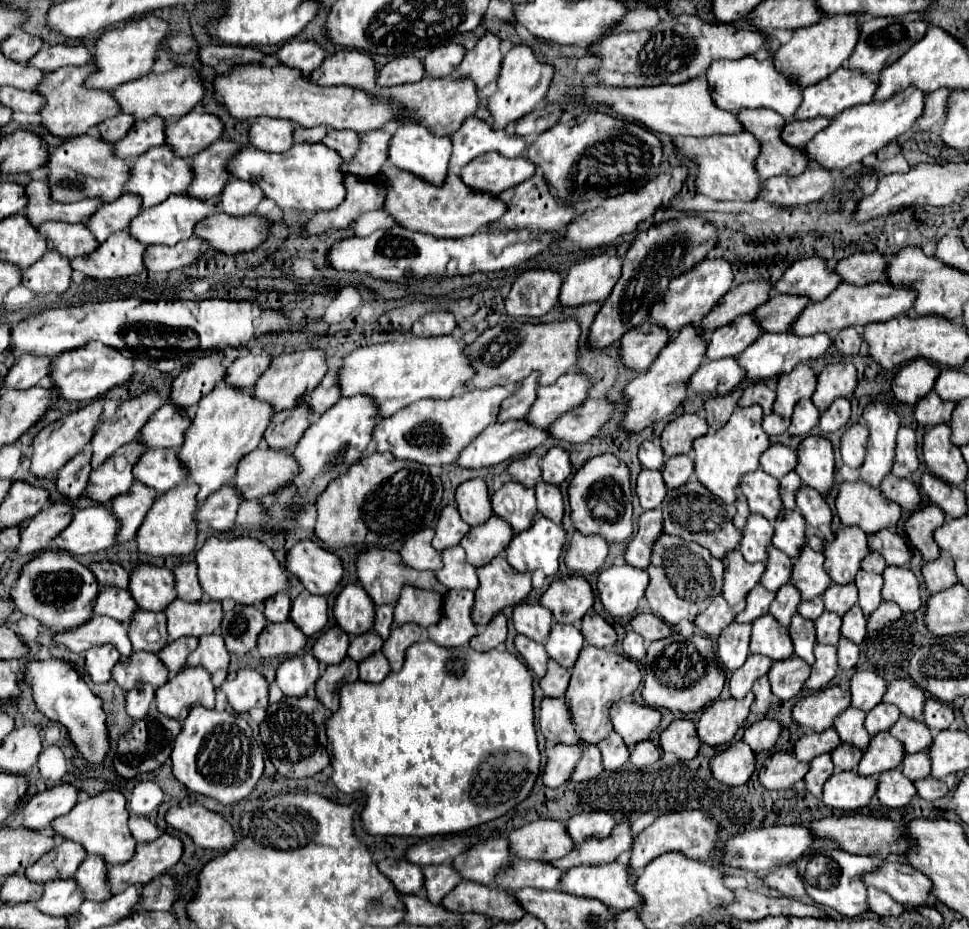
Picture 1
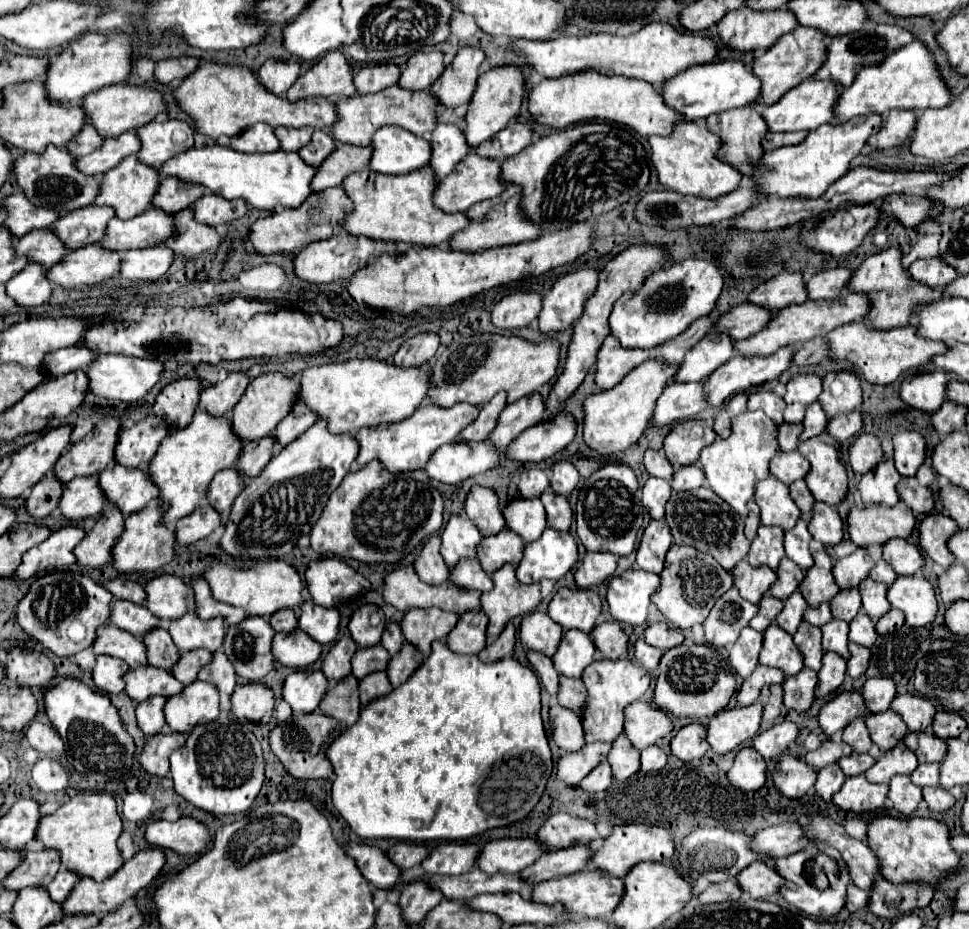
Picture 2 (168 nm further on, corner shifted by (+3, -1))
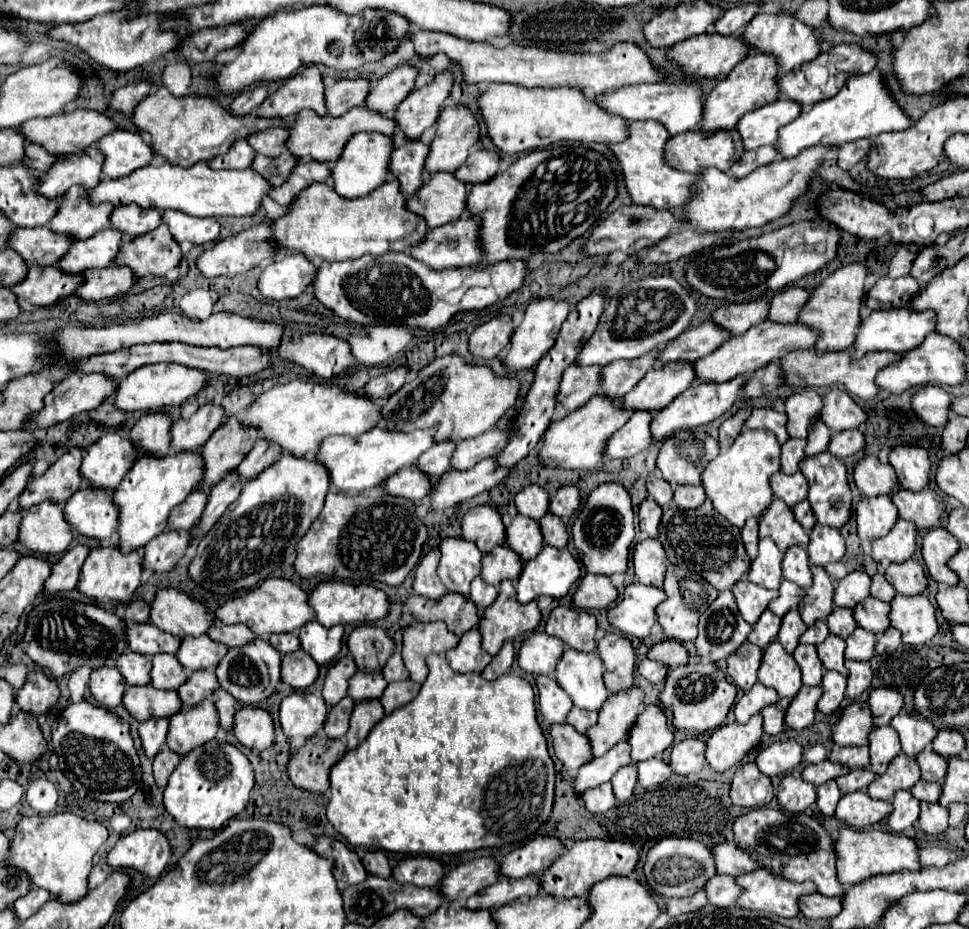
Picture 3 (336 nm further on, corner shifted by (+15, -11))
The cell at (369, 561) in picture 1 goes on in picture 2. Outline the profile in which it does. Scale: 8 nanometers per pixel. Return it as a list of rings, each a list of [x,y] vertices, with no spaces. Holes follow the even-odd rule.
[[[399,566],[397,570],[389,572],[385,576],[385,602],[395,606],[397,610],[411,610],[411,608],[441,608],[441,610],[449,610],[449,612],[455,612],[457,616],[469,612],[469,610],[479,610],[481,608],[481,592],[477,590],[463,590],[451,582],[443,584],[443,586],[429,586],[425,582],[419,580],[419,576],[415,574],[415,570],[411,566]]]

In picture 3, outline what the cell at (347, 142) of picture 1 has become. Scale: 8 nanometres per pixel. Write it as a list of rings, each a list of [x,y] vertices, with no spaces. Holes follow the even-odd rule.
[[[285,150],[277,158],[257,154],[257,160],[253,160],[251,168],[255,172],[261,172],[261,176],[265,176],[273,186],[281,186],[291,176],[291,172],[297,164],[299,164],[299,158],[293,156],[289,150]]]

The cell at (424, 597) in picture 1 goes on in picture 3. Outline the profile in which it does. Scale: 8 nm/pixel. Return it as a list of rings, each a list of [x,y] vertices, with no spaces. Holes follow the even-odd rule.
[[[443,622],[409,624],[403,628],[403,662],[409,670],[409,678],[421,684],[429,672],[425,656],[431,652],[447,652],[457,646],[457,640],[459,636],[449,632]]]

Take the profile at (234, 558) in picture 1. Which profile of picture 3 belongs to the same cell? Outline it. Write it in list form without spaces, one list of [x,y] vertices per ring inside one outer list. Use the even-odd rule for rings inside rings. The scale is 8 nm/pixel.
[[[267,578],[259,586],[245,592],[245,596],[233,596],[227,602],[223,602],[215,610],[215,618],[223,624],[245,624],[249,626],[257,636],[267,638],[273,632],[297,632],[301,624],[307,624],[315,618],[313,608],[307,604],[307,594],[285,578]]]

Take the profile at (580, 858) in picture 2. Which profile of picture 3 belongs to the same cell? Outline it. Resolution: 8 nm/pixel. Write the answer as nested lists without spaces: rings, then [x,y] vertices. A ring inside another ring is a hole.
[[[501,876],[493,886],[471,896],[465,902],[465,906],[471,910],[479,910],[479,908],[497,910],[513,900],[537,896],[539,890],[541,890],[541,876],[525,876],[525,878]]]

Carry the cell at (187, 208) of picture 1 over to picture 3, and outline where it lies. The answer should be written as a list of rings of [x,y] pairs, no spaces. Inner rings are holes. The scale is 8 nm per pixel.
[[[105,228],[87,240],[77,240],[61,260],[61,268],[71,274],[85,272],[89,268],[107,268],[121,250],[121,238],[123,234],[119,230]]]

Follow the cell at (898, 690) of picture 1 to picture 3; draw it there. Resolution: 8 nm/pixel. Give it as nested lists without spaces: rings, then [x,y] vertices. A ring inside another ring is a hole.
[[[899,712],[891,720],[891,726],[897,730],[901,748],[909,756],[915,756],[917,752],[921,752],[937,736],[937,728],[933,724],[929,724],[929,720],[913,716],[909,712]]]

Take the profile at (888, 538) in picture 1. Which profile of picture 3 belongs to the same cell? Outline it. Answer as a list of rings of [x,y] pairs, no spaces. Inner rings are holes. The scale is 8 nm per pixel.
[[[907,560],[903,564],[889,564],[889,568],[885,570],[885,580],[899,594],[905,594],[905,596],[921,594],[927,586],[925,570],[917,560]]]

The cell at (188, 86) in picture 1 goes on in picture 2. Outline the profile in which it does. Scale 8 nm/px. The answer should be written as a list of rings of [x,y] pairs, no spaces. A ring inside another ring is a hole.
[[[113,84],[113,86],[105,86],[97,92],[91,92],[87,98],[83,98],[81,108],[87,116],[87,122],[103,138],[115,138],[117,134],[123,134],[127,130],[135,130],[137,126],[151,122],[159,112],[165,110],[165,104],[163,104],[163,96],[157,90],[151,90],[145,86]]]

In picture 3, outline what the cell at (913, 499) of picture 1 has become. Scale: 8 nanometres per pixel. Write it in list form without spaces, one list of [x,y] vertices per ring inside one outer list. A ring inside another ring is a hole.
[[[929,488],[921,492],[899,490],[891,496],[891,500],[899,508],[899,518],[913,522],[919,530],[939,526],[939,516],[945,510],[943,500]]]

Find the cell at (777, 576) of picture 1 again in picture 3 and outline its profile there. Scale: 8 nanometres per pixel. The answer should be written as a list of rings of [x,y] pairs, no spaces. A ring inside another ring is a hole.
[[[781,580],[779,596],[769,602],[769,610],[773,610],[777,616],[783,616],[791,608],[795,608],[803,596],[805,596],[805,590],[801,590],[797,584],[789,580]]]

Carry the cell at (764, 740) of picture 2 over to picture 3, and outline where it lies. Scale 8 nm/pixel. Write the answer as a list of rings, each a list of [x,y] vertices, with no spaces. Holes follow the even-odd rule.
[[[793,738],[777,740],[757,754],[755,764],[763,774],[775,776],[797,766],[801,762],[801,754],[803,754],[803,746],[797,744]]]

